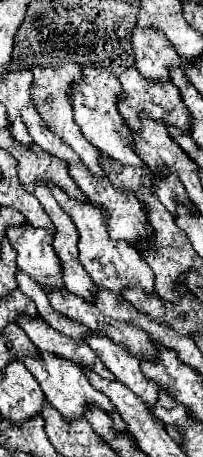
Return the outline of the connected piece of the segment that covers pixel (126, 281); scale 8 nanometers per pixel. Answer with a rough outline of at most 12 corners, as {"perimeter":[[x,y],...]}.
{"perimeter":[[49,183],[79,231],[91,279],[123,293],[155,291],[155,275],[131,243],[109,237],[105,211]]}

